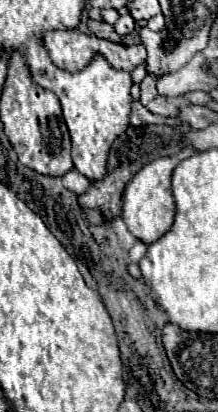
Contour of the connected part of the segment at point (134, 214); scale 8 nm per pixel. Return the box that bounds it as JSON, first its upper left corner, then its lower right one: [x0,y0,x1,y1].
[121,149,195,245]

